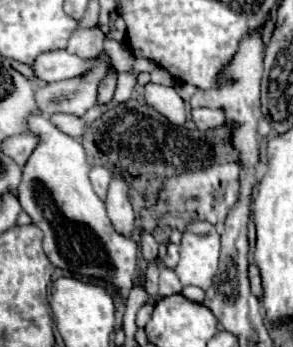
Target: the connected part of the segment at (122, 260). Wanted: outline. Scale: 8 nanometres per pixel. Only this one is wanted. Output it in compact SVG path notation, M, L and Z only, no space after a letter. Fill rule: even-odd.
M29 114L29 132L39 138L31 152L23 180L19 184L19 202L23 210L43 230L43 250L53 266L77 278L93 278L97 282L111 282L121 296L127 298L133 286L137 244L131 238L119 236L107 216L103 200L93 192L89 182L89 162L77 138L61 132L49 118Z

